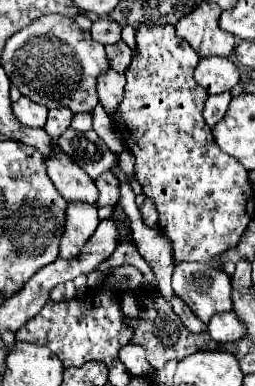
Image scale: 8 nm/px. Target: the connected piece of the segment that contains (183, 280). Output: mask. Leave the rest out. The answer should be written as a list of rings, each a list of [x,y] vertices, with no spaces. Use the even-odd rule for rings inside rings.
[[[178,263],[172,275],[172,289],[204,323],[214,313],[232,309],[230,277],[222,269],[212,269],[212,265]]]

